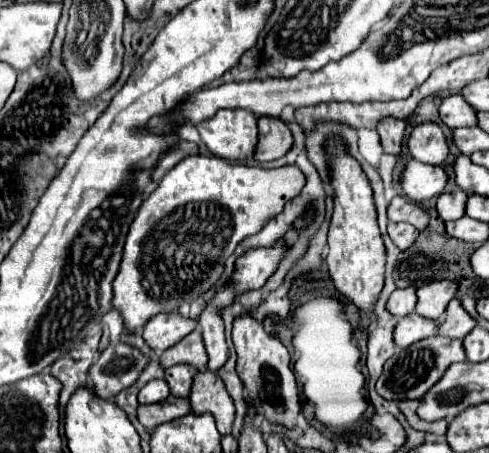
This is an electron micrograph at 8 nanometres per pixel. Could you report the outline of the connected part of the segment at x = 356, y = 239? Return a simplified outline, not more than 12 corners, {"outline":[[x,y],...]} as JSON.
{"outline":[[339,141],[327,267],[377,323],[387,251],[371,185]]}

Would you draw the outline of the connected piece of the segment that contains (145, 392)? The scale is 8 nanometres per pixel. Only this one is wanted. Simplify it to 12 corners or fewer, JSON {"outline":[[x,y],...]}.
{"outline":[[165,379],[149,381],[139,391],[139,403],[151,405],[171,395]]}

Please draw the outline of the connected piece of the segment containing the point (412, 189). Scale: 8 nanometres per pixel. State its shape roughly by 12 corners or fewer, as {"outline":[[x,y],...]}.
{"outline":[[409,161],[403,193],[429,201],[447,187],[443,165]]}

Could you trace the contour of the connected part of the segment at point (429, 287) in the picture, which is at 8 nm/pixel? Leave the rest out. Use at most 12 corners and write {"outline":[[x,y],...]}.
{"outline":[[427,283],[417,289],[415,313],[441,319],[457,283]]}

